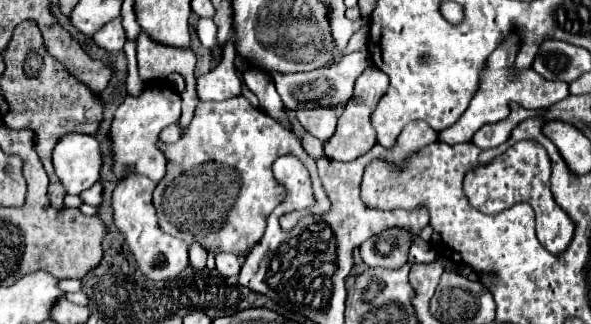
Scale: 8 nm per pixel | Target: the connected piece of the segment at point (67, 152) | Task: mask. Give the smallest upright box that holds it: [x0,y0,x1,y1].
[53,134,103,194]

